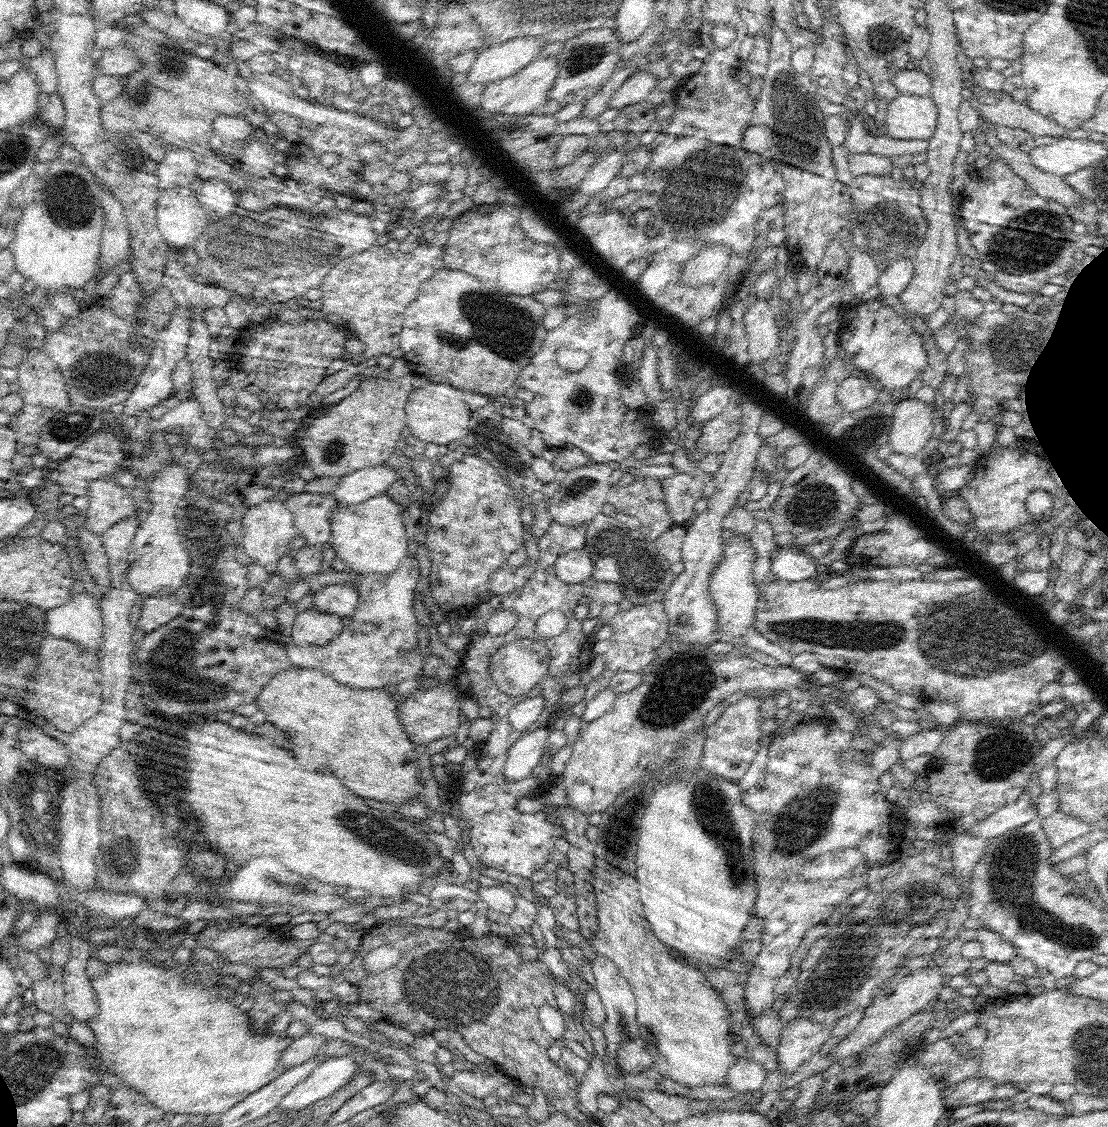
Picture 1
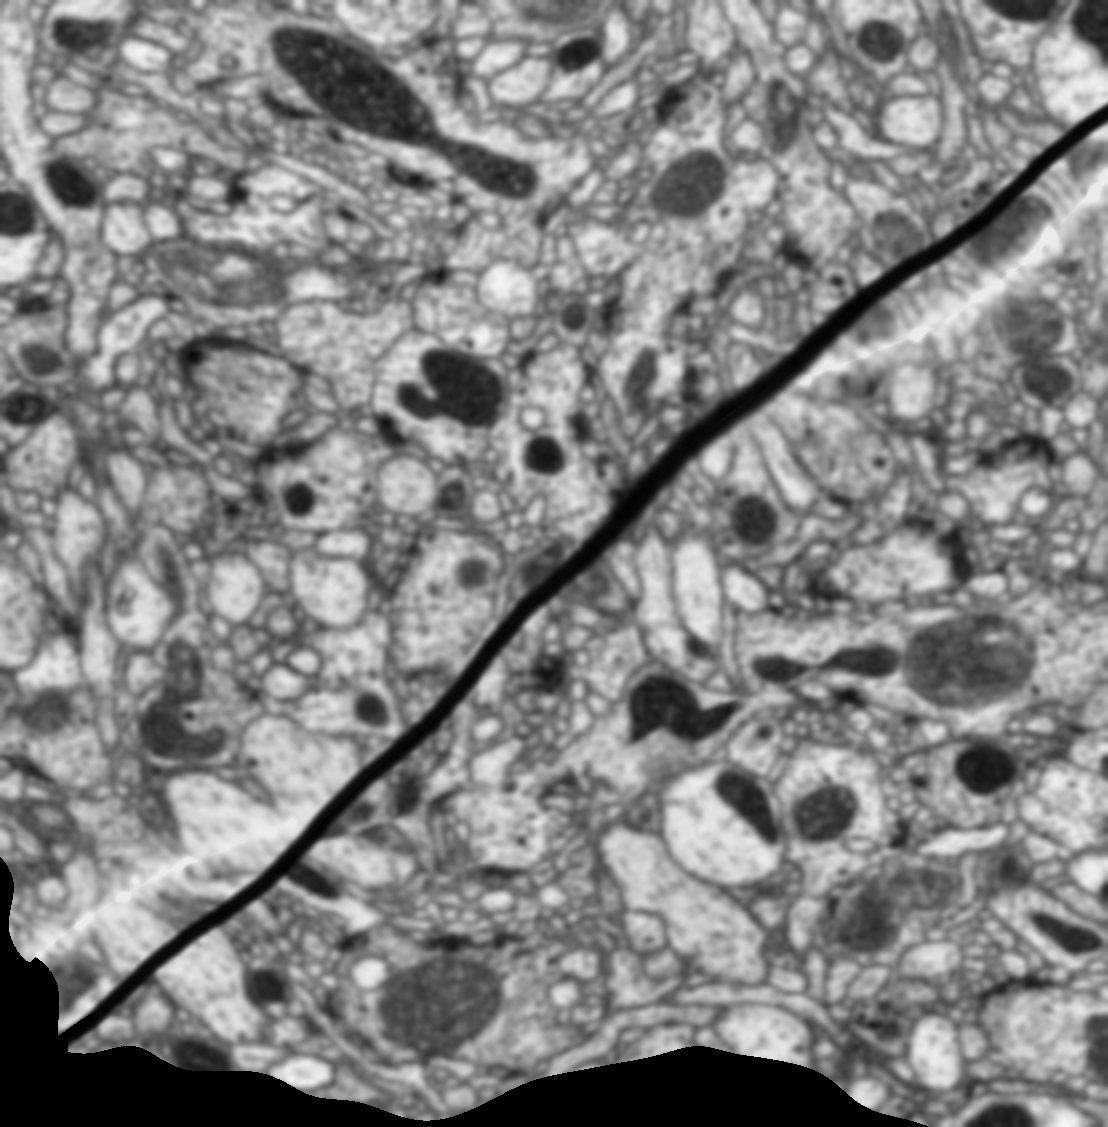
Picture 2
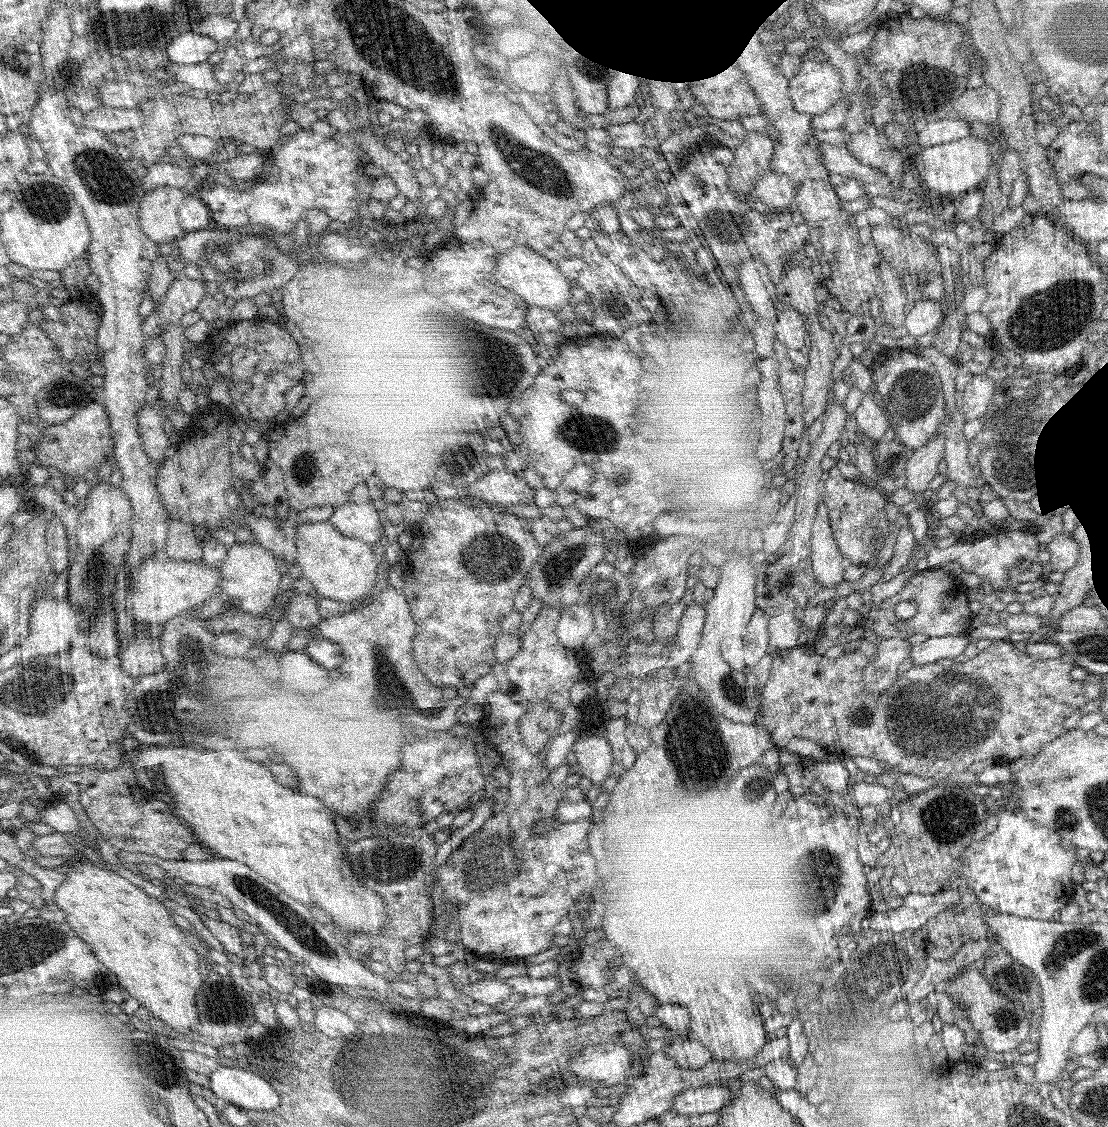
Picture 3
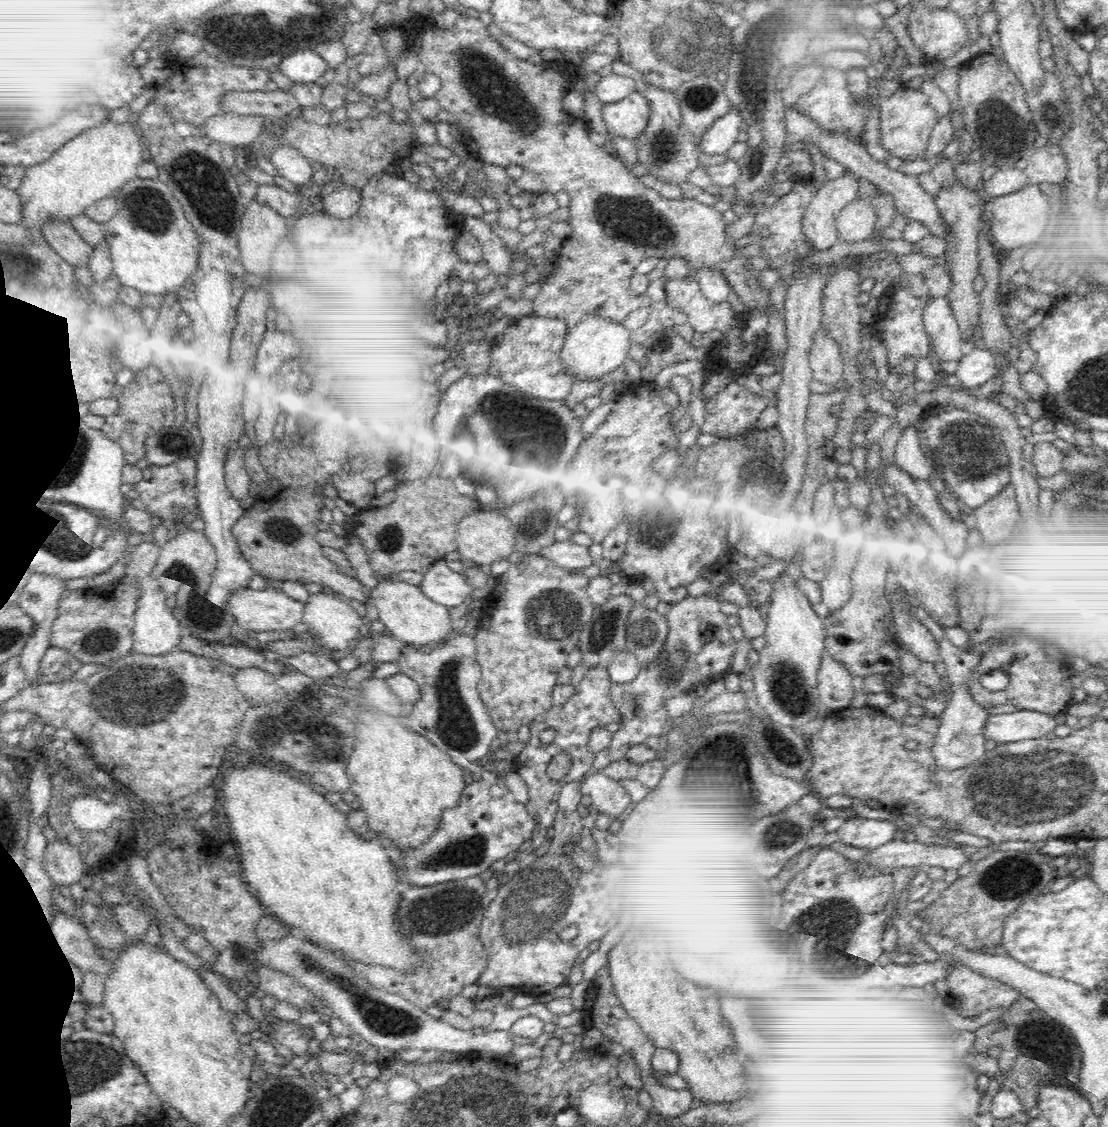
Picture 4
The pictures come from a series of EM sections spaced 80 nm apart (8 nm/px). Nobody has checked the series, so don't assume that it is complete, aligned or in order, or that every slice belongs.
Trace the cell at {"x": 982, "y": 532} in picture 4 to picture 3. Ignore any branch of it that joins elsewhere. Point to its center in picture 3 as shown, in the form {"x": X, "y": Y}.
{"x": 919, "y": 472}

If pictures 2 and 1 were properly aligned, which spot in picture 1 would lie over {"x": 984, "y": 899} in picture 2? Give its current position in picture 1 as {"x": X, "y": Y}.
{"x": 978, "y": 900}

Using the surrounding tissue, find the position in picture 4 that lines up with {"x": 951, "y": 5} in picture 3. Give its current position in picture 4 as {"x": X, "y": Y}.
{"x": 1033, "y": 56}

